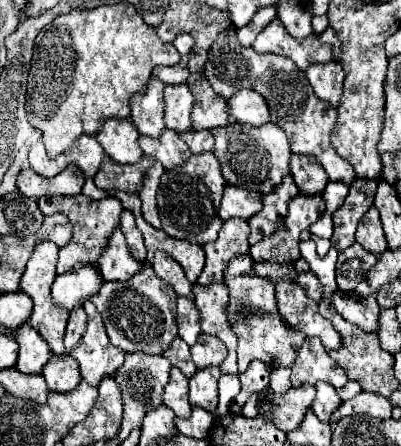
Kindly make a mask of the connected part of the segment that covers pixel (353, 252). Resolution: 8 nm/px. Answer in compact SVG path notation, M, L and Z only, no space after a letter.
M352 244L338 252L336 262L336 282L342 292L352 292L362 280L366 280L368 270L376 264L376 256L364 250L360 244Z

